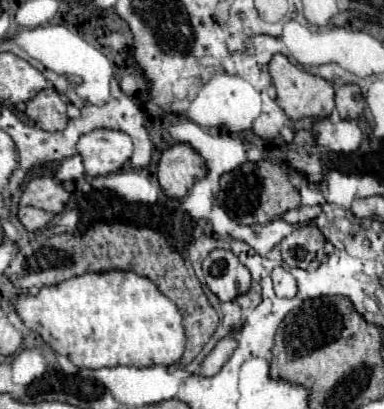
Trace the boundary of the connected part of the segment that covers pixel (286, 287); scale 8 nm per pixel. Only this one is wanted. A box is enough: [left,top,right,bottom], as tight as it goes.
[272,266,298,298]

